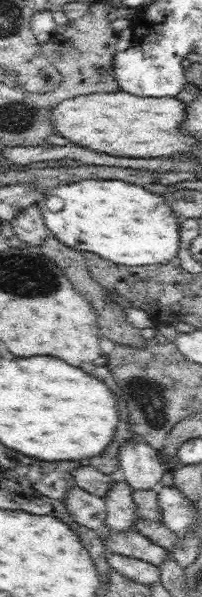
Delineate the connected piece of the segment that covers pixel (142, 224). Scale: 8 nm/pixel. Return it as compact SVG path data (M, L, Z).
M87 179L54 185L36 202L48 230L65 246L84 253L93 252L105 260L127 266L147 266L175 259L180 247L179 223L162 195L123 180Z

